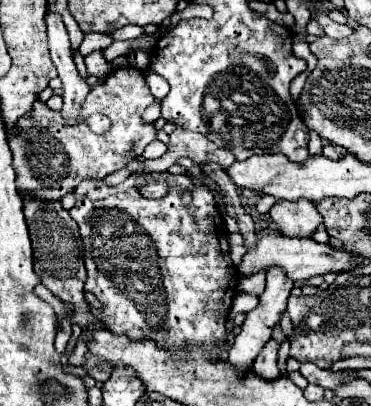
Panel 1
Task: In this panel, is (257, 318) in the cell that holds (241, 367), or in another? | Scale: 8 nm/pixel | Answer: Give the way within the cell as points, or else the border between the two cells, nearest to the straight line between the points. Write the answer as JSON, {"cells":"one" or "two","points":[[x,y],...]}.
{"cells":"one","points":[[245,343]]}

